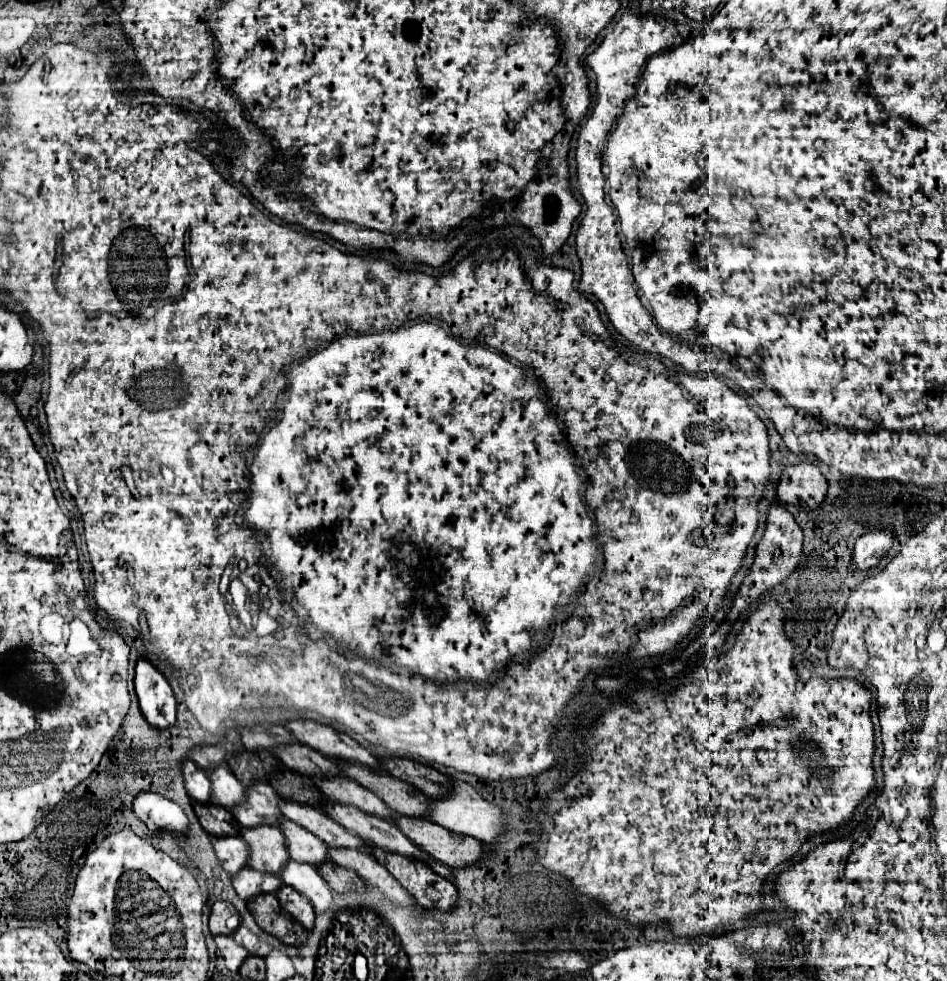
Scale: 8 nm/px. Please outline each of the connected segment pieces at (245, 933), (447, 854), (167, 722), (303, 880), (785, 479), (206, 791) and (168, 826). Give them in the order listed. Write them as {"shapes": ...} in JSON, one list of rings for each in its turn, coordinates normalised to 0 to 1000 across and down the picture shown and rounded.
{"shapes":[[[[253,943],[245,955],[249,957],[249,961],[253,961],[256,965],[260,965],[266,973],[272,973],[272,976],[281,976],[285,971],[285,963],[281,959],[275,959],[262,945]]],[[[416,831],[416,841],[427,847],[437,861],[446,863],[446,867],[450,867],[456,876],[473,884],[494,884],[511,870],[507,857],[473,847],[448,833]]],[[[152,670],[144,676],[144,708],[150,729],[161,741],[175,743],[186,735],[186,713],[177,692]]],[[[306,876],[302,880],[302,884],[298,884],[298,888],[296,888],[296,896],[302,902],[310,904],[321,914],[325,914],[327,920],[332,923],[334,931],[340,931],[344,925],[351,923],[351,906],[338,894],[338,890],[332,884],[327,884],[327,882],[310,880]]],[[[855,472],[832,474],[819,496],[819,505],[826,513],[838,517],[864,517],[872,507],[874,492],[866,478]]],[[[196,774],[196,776],[192,776],[192,790],[194,790],[196,808],[205,817],[220,819],[222,817],[222,796],[220,796],[218,788],[211,782],[207,782],[207,778]]],[[[148,806],[139,817],[139,827],[158,847],[194,847],[199,843],[194,825],[161,806]]]]}

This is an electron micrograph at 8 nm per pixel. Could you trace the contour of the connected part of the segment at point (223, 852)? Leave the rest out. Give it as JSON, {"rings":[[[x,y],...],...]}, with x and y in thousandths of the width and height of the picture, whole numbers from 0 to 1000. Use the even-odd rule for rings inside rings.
{"rings":[[[222,851],[222,857],[224,857],[226,870],[232,876],[237,888],[247,892],[260,882],[262,863],[260,863],[260,859],[253,853],[245,853],[245,851],[228,853],[228,851]]]}

